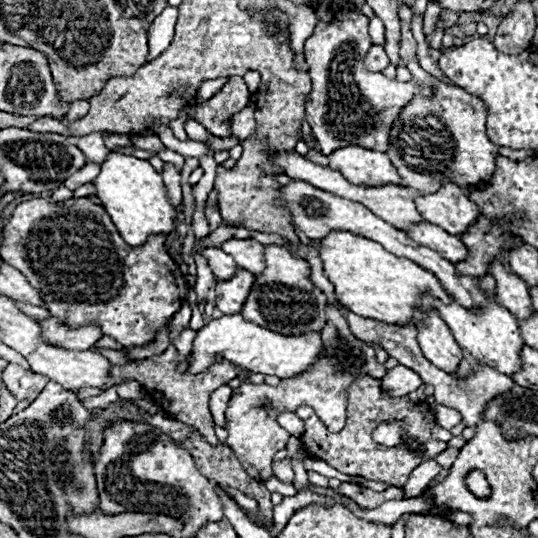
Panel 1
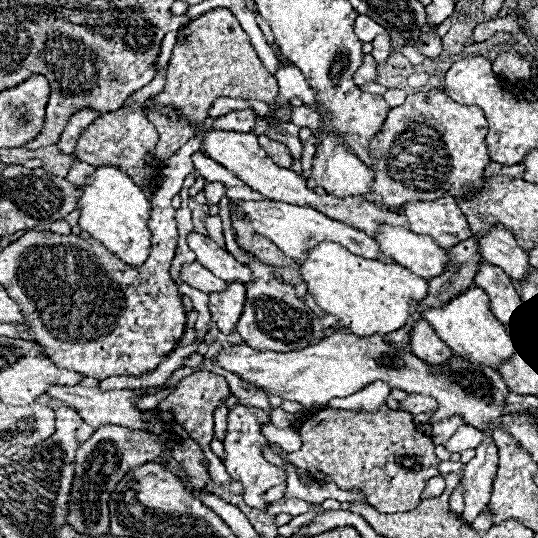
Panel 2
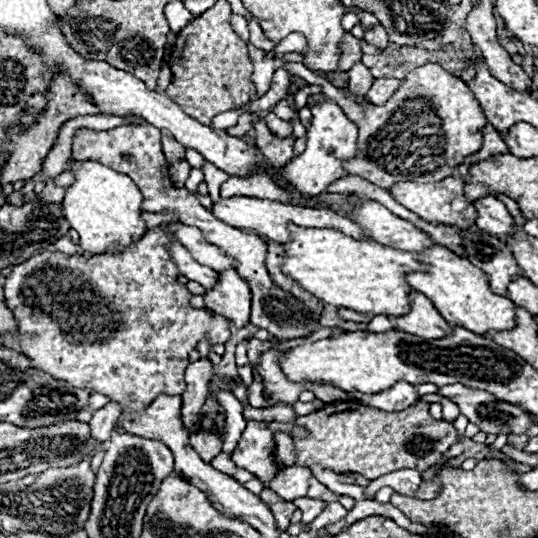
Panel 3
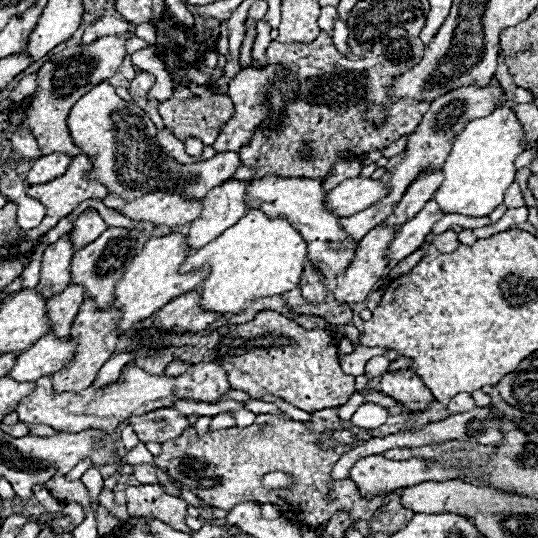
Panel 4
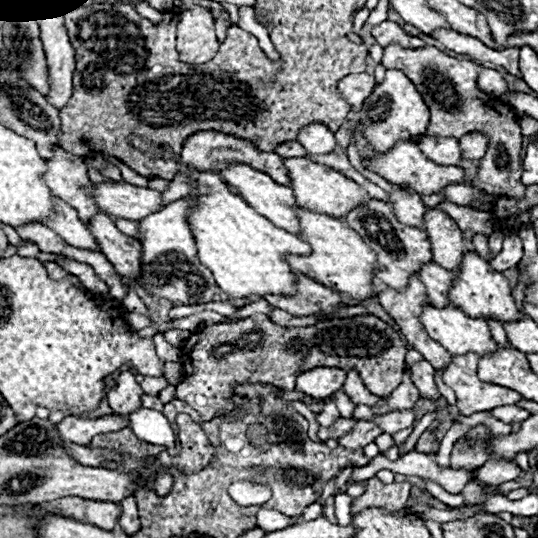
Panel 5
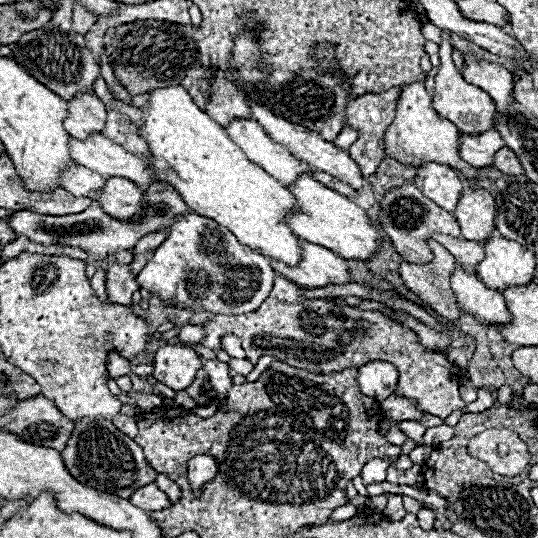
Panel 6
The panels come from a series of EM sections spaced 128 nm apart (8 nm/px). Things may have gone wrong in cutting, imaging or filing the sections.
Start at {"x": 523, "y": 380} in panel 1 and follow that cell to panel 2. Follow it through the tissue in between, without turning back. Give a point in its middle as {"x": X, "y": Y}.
{"x": 522, "y": 375}

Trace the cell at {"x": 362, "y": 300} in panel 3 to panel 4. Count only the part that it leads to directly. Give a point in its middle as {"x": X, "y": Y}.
{"x": 263, "y": 258}

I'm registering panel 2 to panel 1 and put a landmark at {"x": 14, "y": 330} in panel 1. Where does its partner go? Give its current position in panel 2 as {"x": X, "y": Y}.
{"x": 19, "y": 364}

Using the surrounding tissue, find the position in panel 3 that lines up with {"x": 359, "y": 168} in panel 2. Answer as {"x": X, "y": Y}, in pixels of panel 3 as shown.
{"x": 363, "y": 163}

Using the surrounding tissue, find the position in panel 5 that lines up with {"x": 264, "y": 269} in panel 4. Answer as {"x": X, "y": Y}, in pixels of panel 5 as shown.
{"x": 250, "y": 277}

